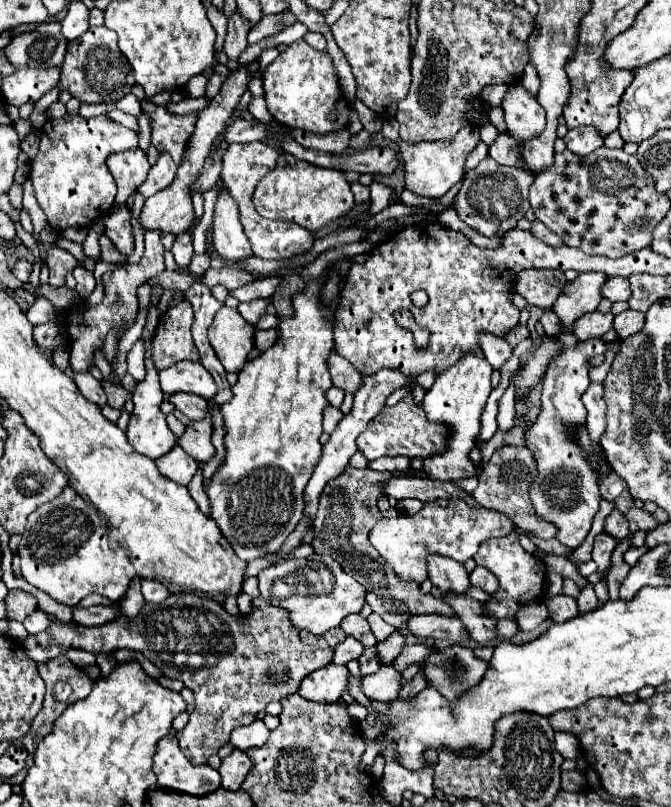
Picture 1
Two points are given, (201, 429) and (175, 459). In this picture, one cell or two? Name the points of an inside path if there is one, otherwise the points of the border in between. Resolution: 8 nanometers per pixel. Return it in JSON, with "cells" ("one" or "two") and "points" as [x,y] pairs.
{"cells":"two","points":[[177,445],[179,445],[179,447],[182,448],[182,450],[186,452],[188,456],[191,456],[191,459],[196,460],[196,462],[198,463]]}

